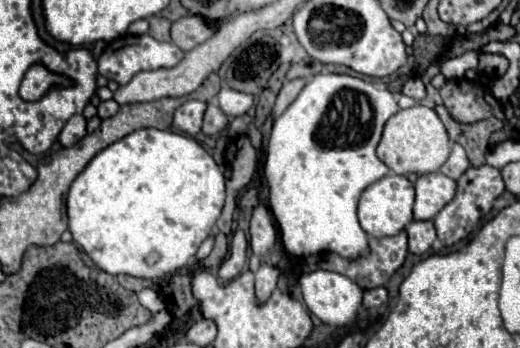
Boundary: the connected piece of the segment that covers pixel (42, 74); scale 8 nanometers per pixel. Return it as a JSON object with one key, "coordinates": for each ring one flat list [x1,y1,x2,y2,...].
{"coordinates":[[32,65,20,85,20,97,26,101,38,101,48,93,52,85,60,83,60,75,46,71,42,65]]}

